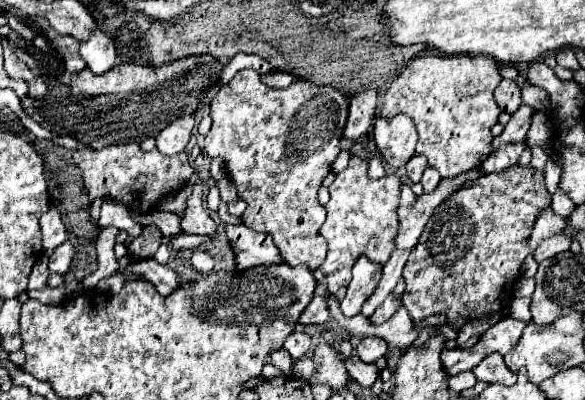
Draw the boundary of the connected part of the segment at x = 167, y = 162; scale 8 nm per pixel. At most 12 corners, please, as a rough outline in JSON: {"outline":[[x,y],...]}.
{"outline":[[138,143],[72,151],[90,203],[156,211],[196,175]]}

